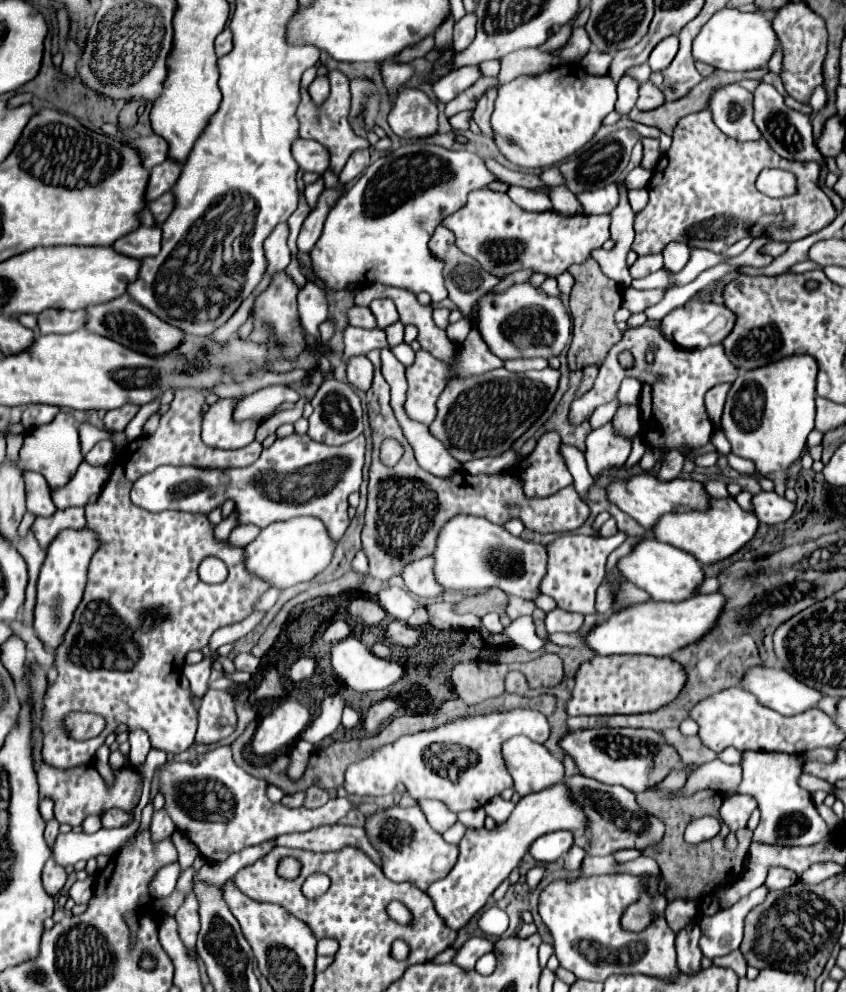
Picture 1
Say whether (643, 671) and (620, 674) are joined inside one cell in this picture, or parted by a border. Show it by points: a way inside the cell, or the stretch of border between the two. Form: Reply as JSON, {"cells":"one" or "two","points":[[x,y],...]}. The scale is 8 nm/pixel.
{"cells":"one","points":[[632,671]]}

